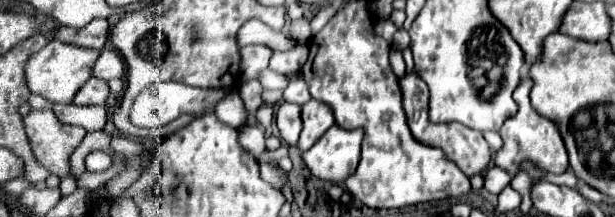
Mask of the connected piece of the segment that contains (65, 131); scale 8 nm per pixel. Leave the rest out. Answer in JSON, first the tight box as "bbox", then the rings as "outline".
{"bbox":[25,109,87,177],"outline":[[[37,109],[25,117],[25,131],[39,161],[57,177],[69,175],[69,155],[79,147],[87,131],[61,123],[53,109]]]}

